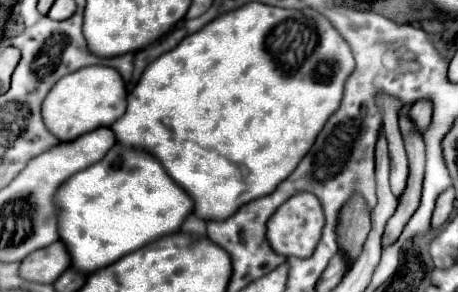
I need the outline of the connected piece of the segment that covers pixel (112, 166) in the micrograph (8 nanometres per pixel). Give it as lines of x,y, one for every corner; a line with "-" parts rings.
115,144
97,164
91,164
83,172
77,172
69,180
65,180
55,192
53,204
59,210
57,212
59,240
65,242
65,248
71,256
71,268
83,274
91,274
103,266
109,266
121,256
139,250
139,246
145,246
151,240
177,232
183,220
193,210
193,200
189,198
189,194
183,192
183,188
179,188
169,178
169,174
153,156
147,156
147,152
123,148
121,144

